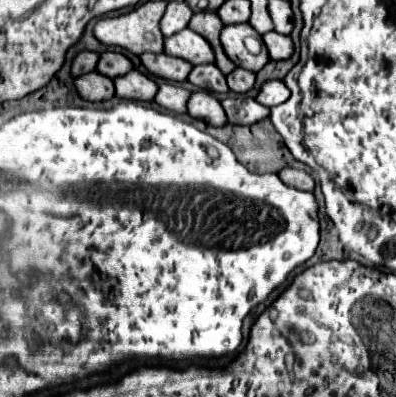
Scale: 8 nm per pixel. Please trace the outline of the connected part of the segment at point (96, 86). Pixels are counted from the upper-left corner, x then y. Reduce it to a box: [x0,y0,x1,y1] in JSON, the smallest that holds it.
[75,71,115,101]

